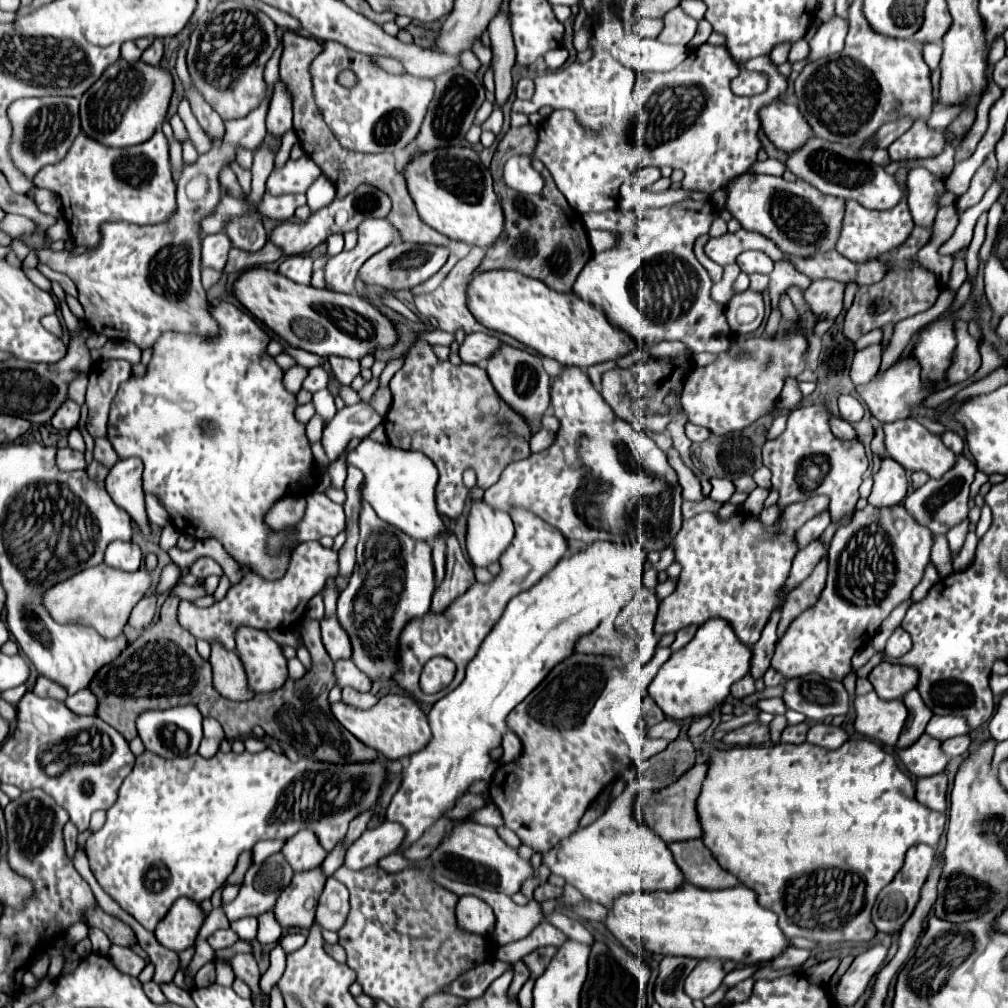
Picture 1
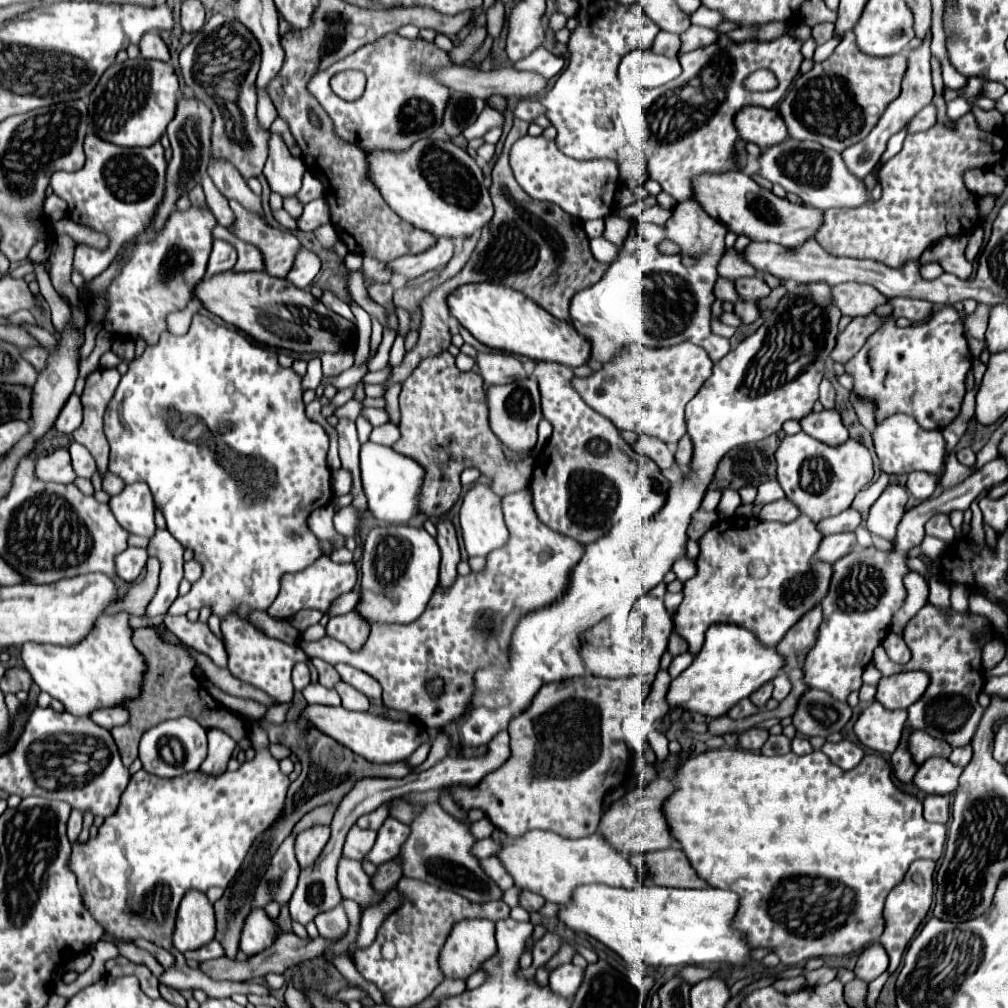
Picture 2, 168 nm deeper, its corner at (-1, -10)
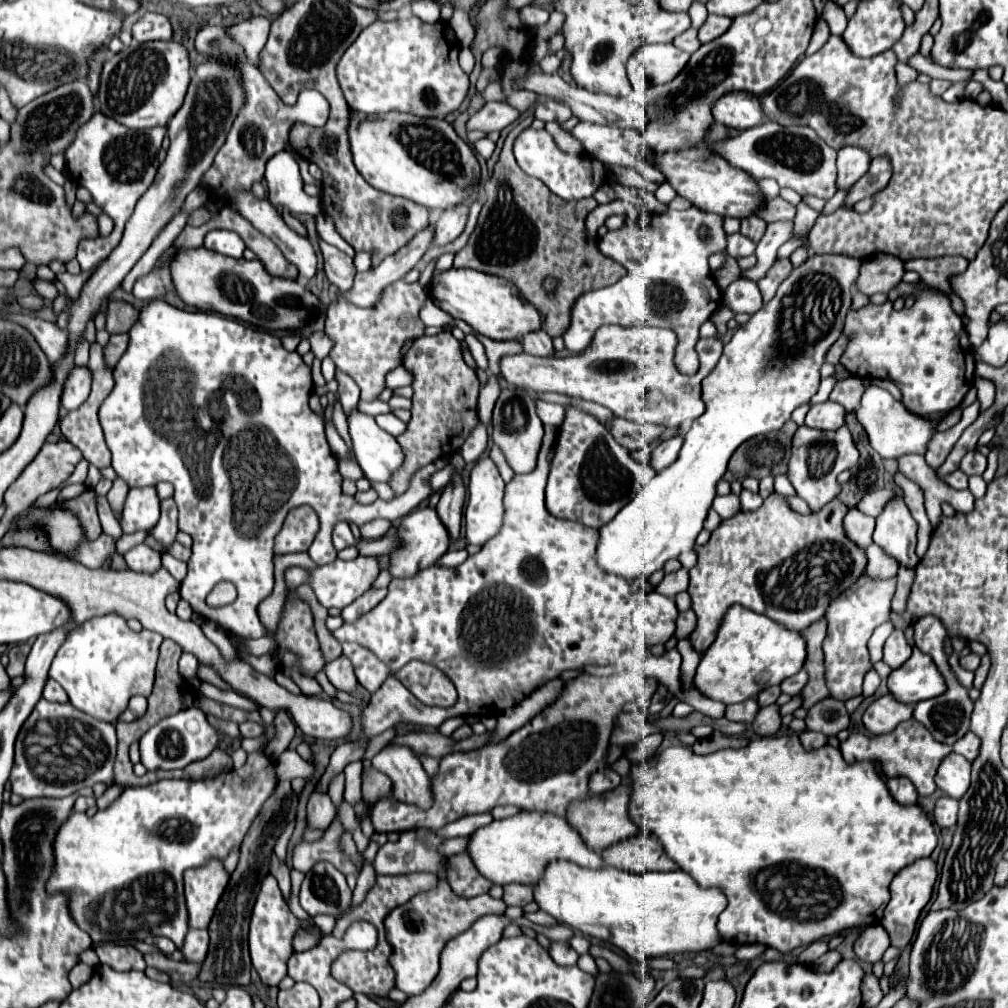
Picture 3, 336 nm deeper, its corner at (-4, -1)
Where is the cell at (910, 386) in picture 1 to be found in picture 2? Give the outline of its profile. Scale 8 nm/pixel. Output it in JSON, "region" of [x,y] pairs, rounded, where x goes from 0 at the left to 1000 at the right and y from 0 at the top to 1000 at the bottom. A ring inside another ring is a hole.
{"region":[[[936,304],[918,319],[902,325],[892,325],[888,315],[880,313],[872,327],[860,335],[852,351],[838,361],[838,369],[846,373],[846,387],[852,395],[868,397],[870,419],[882,411],[896,409],[906,413],[918,427],[936,427],[951,411],[963,357],[965,353],[949,310]]]}

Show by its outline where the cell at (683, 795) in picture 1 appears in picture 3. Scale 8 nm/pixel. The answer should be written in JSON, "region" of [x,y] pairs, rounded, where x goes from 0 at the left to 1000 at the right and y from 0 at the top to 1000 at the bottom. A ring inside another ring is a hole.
{"region":[[[617,777],[615,781],[611,781],[605,787],[599,789],[587,789],[581,795],[571,795],[565,799],[563,803],[563,814],[567,816],[567,820],[577,828],[577,832],[591,844],[599,844],[607,838],[611,838],[613,834],[619,834],[627,828],[635,828],[637,822],[633,822],[633,818],[625,813],[623,807],[623,799],[625,799],[625,789],[627,783],[625,779]]]}

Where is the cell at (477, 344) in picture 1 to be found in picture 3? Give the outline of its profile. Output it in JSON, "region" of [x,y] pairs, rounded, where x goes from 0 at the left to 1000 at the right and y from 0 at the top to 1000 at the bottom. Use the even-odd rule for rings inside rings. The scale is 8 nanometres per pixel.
{"region":[[[599,322],[591,328],[587,342],[571,354],[530,354],[524,350],[500,352],[496,356],[498,374],[510,382],[532,390],[552,388],[565,394],[595,400],[609,408],[611,414],[629,420],[651,420],[663,426],[685,422],[698,410],[694,396],[694,378],[708,366],[716,354],[716,338],[712,334],[692,336],[690,350],[694,364],[688,372],[679,372],[669,362],[673,334],[653,324],[615,324]]]}

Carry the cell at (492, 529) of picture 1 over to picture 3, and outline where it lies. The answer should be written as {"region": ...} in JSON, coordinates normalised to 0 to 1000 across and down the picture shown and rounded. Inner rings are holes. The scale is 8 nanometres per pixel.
{"region":[[[478,453],[466,467],[464,501],[460,513],[462,513],[462,535],[468,541],[480,541],[496,527],[496,521],[500,519],[500,477],[496,475],[496,469],[492,461],[486,457],[486,453]]]}

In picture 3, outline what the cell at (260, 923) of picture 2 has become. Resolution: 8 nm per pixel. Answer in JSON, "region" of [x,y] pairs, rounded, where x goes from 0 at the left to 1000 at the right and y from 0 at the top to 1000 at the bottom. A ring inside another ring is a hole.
{"region":[[[264,868],[260,872],[260,880],[252,898],[250,914],[248,914],[248,949],[250,957],[256,963],[260,975],[264,977],[276,977],[284,969],[284,953],[290,947],[290,930],[296,924],[298,918],[310,918],[310,914],[298,914],[290,908],[286,898],[280,892],[280,886],[276,882],[276,876],[270,868]]]}

